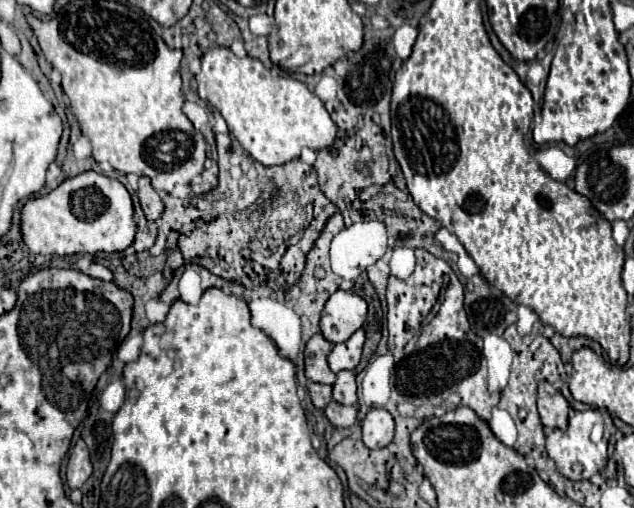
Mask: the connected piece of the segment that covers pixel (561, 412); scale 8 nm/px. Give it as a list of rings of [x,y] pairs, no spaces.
[[[548,381],[538,383],[538,413],[544,427],[566,429],[568,427],[570,405]]]

